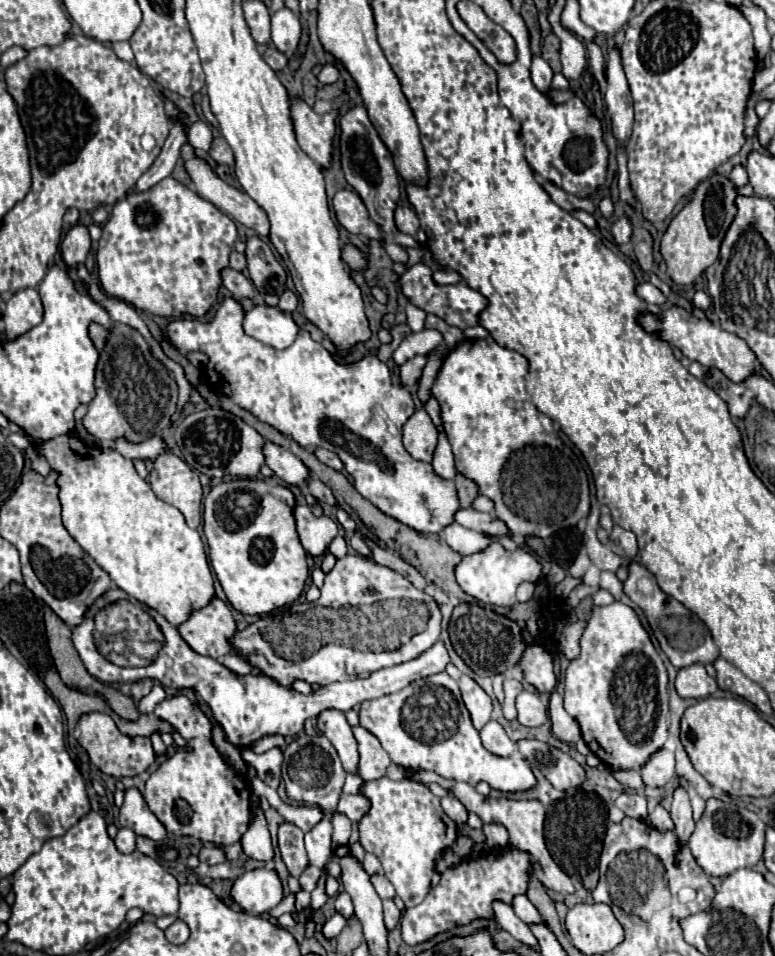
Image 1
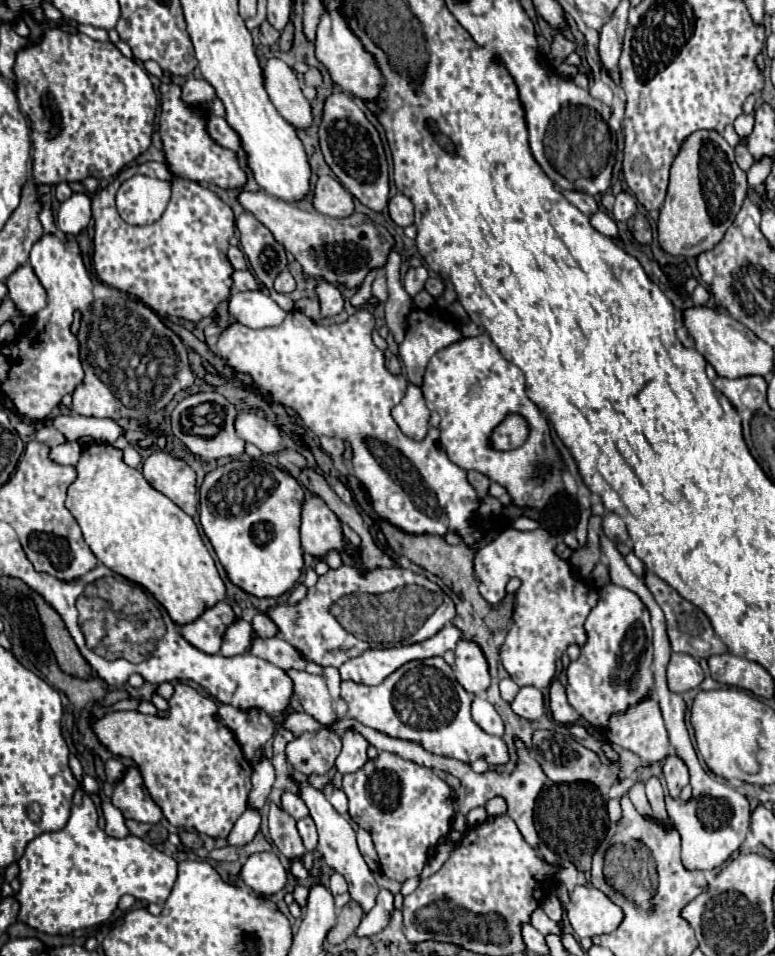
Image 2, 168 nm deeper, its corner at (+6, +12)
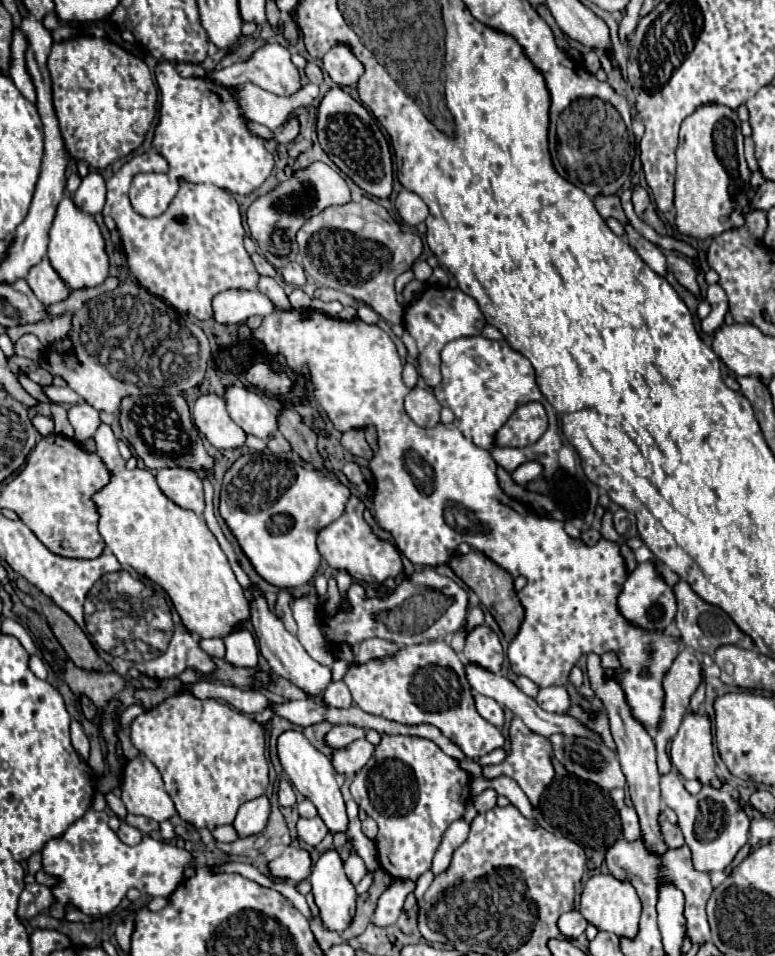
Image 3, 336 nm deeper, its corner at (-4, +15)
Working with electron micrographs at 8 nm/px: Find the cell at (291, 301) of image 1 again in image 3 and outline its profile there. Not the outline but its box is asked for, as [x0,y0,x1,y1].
[282,263,306,287]

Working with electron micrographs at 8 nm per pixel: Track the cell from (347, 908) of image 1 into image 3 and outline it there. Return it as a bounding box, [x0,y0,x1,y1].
[344,853,368,885]

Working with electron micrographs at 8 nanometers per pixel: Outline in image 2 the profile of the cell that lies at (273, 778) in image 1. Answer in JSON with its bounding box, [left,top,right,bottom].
[248,756,274,808]

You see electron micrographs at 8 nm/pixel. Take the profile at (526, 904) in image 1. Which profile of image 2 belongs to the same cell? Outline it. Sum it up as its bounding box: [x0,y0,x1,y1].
[530,906,562,934]

